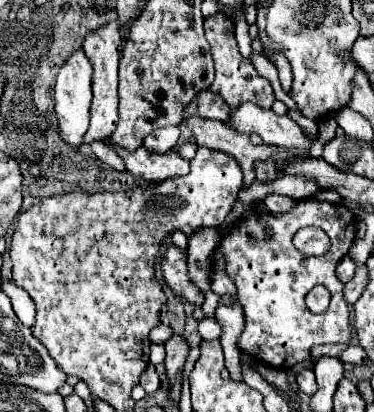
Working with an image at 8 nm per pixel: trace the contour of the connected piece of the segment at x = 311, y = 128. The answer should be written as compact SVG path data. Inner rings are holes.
M289 109L289 117L293 119L303 129L303 131L307 135L309 135L312 139L317 138L318 124L315 121L306 118L301 113L290 112L290 109Z

